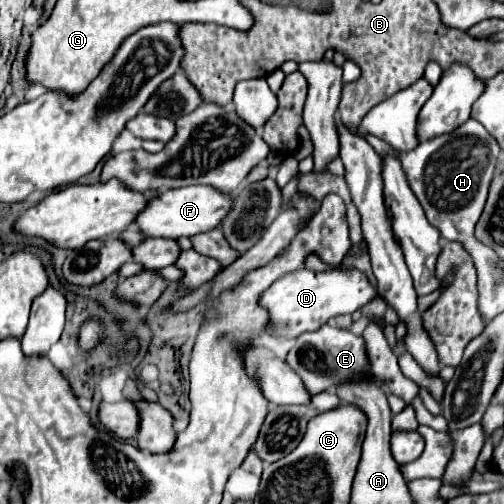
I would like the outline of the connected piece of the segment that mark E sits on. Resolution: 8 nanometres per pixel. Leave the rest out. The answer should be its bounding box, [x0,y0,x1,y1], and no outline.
[288,324,376,394]

